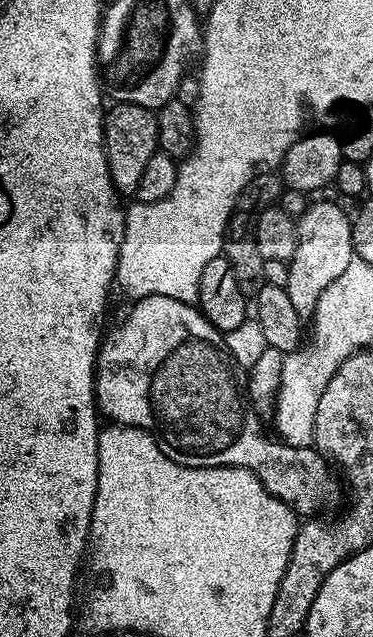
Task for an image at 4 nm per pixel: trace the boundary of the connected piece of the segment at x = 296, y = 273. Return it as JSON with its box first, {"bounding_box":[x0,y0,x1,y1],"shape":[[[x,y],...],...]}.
{"bounding_box":[286,201,355,320],"shape":[[[315,201],[297,219],[297,248],[289,263],[286,291],[300,318],[307,320],[312,317],[321,292],[341,275],[352,260],[355,253],[351,235],[352,219],[352,215],[347,215],[335,202]]]}

